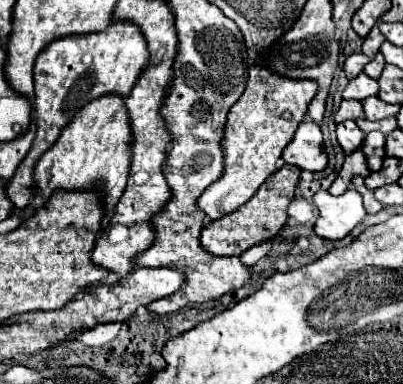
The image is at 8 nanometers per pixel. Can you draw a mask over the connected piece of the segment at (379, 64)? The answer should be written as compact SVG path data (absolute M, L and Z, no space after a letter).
M376 53L376 57L364 67L364 73L366 73L368 77L372 77L372 79L378 79L380 73L382 73L382 69L384 69L384 65L386 65L384 57L382 57L380 53Z

